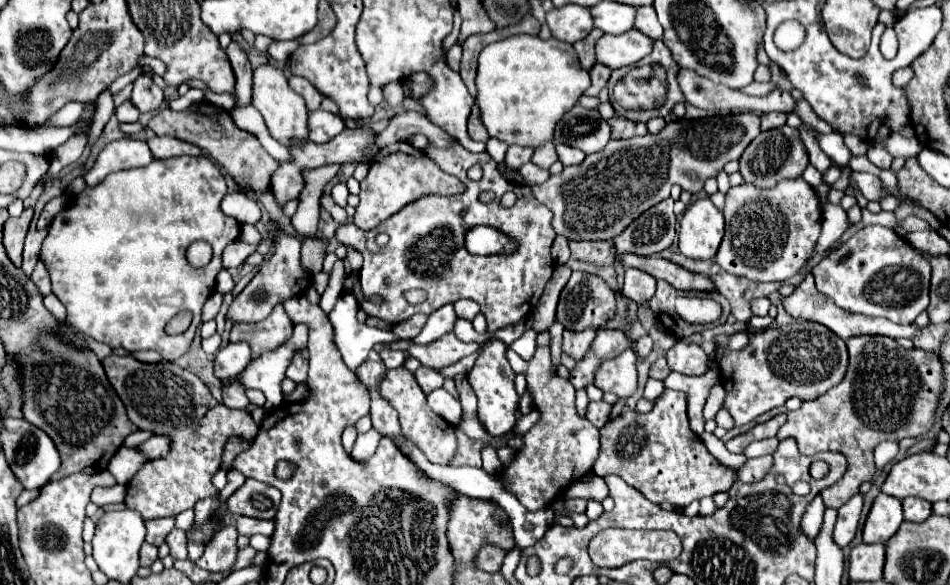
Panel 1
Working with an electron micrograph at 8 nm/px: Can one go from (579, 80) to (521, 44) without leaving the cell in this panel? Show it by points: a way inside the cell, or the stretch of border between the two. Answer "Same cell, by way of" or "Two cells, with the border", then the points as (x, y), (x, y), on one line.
Same cell, by way of (541, 49)

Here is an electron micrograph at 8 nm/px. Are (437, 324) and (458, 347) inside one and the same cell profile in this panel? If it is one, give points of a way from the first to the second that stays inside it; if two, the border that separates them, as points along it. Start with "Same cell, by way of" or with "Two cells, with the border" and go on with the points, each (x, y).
Two cells, with the border (408, 344), (426, 345), (430, 342), (435, 342), (438, 338), (444, 336), (444, 334), (453, 331)

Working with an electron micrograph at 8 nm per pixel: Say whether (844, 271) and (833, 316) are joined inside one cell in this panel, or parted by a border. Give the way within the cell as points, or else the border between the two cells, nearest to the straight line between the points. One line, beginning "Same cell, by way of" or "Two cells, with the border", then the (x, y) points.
Two cells, with the border (811, 273), (815, 278), (816, 288), (824, 296), (831, 298), (836, 306), (848, 312), (863, 314), (864, 316), (887, 318), (889, 320)

